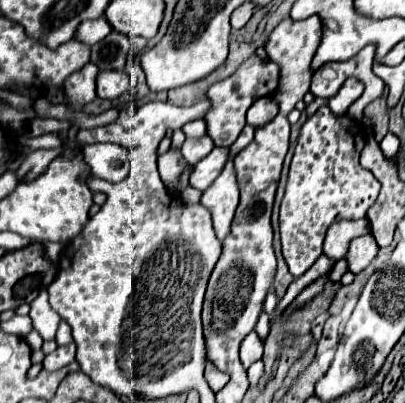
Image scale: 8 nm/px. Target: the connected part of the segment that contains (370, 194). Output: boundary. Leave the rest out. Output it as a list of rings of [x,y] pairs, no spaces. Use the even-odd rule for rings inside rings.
[[[327,105],[319,107],[317,113],[301,127],[279,211],[283,257],[293,277],[303,275],[323,253],[325,233],[333,223],[365,217],[367,209],[363,209],[363,203],[369,201],[371,207],[381,191],[381,183],[375,175],[365,171],[359,163],[359,151],[366,141],[363,124],[350,117],[333,115]]]

